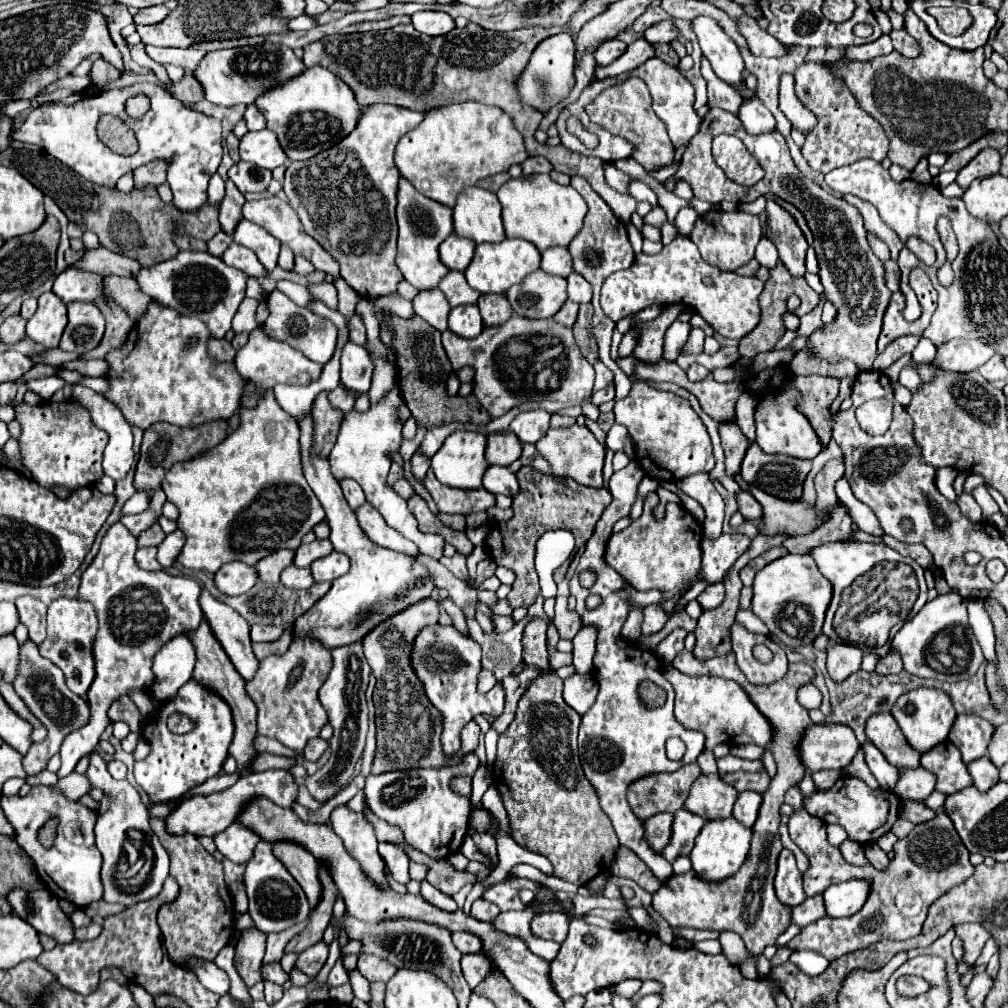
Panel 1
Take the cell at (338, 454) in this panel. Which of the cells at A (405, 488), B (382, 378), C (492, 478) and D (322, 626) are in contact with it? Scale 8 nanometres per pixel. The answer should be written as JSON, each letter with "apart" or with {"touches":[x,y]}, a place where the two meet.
{"A":{"touches":[399,493]},"B":{"touches":[385,396]},"C":"apart","D":{"touches":[331,471]}}

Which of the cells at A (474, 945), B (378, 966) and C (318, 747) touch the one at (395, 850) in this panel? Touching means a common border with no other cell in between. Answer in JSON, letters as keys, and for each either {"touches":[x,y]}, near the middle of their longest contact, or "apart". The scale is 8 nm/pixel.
{"A":"apart","B":"apart","C":"apart"}

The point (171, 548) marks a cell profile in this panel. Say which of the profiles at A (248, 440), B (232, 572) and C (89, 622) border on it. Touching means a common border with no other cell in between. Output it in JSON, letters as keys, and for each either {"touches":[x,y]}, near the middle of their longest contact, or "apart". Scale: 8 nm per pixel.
{"A":{"touches":[183,545]},"B":"apart","C":"apart"}

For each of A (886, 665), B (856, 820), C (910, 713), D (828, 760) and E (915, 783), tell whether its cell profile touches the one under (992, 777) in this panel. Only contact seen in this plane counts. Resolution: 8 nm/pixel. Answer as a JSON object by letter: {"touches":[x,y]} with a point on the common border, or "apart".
{"A":"apart","B":"apart","C":"apart","D":"apart","E":"apart"}

